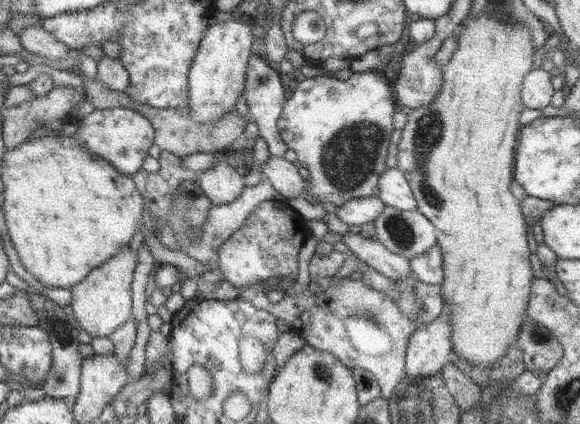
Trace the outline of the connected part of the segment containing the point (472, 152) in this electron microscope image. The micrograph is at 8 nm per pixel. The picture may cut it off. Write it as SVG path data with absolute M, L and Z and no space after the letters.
M475 16L471 20L464 20L457 28L455 34L455 50L449 57L449 60L441 66L441 86L433 99L433 102L412 109L408 112L406 123L400 129L400 139L396 143L398 153L396 154L395 169L402 172L405 182L408 182L412 198L416 202L416 211L418 211L430 224L434 226L436 236L436 246L441 254L442 261L442 282L440 290L443 292L446 300L444 305L450 310L450 348L452 353L464 359L466 363L476 367L492 367L498 359L502 359L504 351L508 345L514 344L514 339L518 337L520 325L528 319L525 316L528 295L530 295L530 283L534 276L529 262L529 254L532 252L532 242L525 228L523 215L520 212L519 201L512 196L508 186L513 180L513 161L516 139L519 128L522 126L518 123L518 116L523 109L521 104L521 83L530 70L533 70L533 54L535 49L532 45L531 34L527 26L519 26L514 21L497 20L493 16Z

